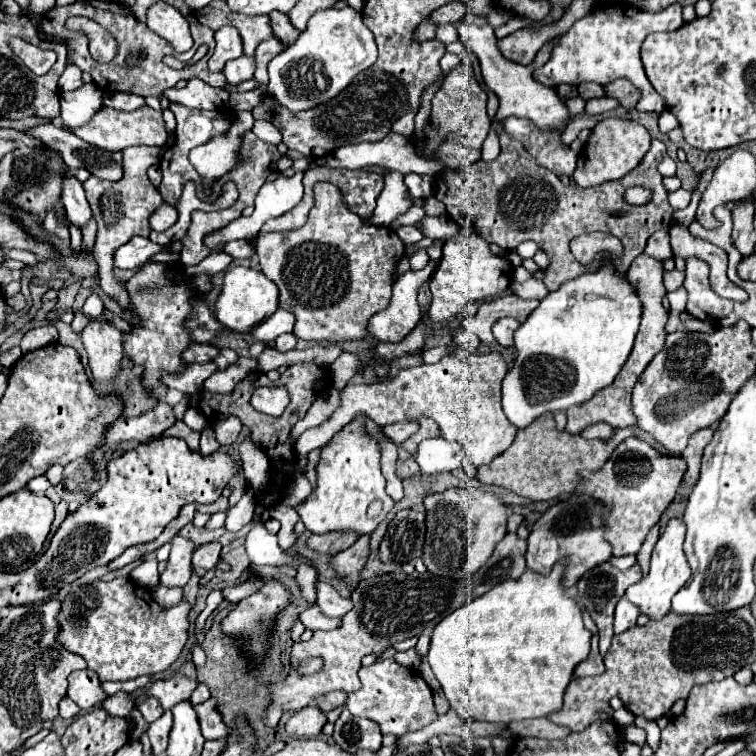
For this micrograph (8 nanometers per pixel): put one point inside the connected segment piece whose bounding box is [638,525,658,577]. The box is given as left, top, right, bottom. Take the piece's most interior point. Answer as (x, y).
(644, 554)

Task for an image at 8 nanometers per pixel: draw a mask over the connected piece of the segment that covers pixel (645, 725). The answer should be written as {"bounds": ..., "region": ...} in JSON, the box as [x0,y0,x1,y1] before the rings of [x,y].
{"bounds":[634,716,661,752],"region":[[[635,716],[634,724],[645,730],[647,744],[656,752],[660,745],[661,730],[656,721],[647,720],[642,716]]]}

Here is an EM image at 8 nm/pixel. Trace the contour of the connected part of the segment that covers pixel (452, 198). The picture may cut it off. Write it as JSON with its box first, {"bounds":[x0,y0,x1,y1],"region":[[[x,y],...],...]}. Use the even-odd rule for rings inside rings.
{"bounds":[438,127,674,291],"region":[[[496,127],[500,135],[500,155],[498,159],[484,163],[478,161],[464,169],[444,169],[438,181],[446,181],[444,193],[440,193],[442,203],[446,205],[448,215],[462,225],[468,225],[486,241],[504,247],[506,251],[514,249],[524,239],[534,239],[542,251],[552,257],[550,267],[546,269],[546,287],[556,291],[562,283],[572,281],[588,271],[570,253],[568,243],[584,233],[604,231],[618,237],[624,245],[624,255],[614,261],[616,273],[626,275],[634,257],[644,251],[646,239],[658,229],[670,229],[674,209],[668,203],[668,191],[662,185],[662,175],[656,171],[658,161],[666,155],[666,145],[658,139],[652,139],[652,145],[640,165],[630,171],[622,181],[608,181],[598,187],[578,187],[578,185],[562,185],[562,181],[540,167],[520,143],[512,141],[502,127]],[[630,187],[646,187],[652,191],[652,197],[646,205],[630,205],[624,199],[626,189]]]}

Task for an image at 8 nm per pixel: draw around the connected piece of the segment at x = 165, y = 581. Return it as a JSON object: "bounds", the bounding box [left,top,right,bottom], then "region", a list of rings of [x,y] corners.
{"bounds":[160,535,196,587],"region":[[[174,535],[174,539],[170,543],[172,543],[172,551],[168,557],[168,567],[160,575],[160,585],[182,587],[190,579],[190,573],[192,573],[190,561],[192,561],[192,553],[194,553],[196,545],[194,545],[194,541],[186,539],[182,535]]]}

